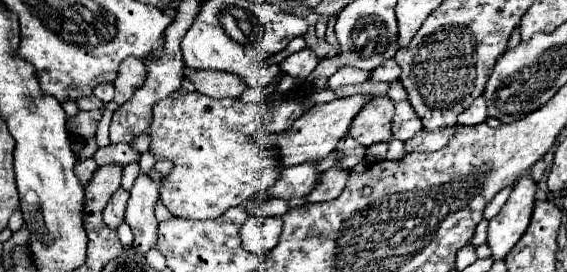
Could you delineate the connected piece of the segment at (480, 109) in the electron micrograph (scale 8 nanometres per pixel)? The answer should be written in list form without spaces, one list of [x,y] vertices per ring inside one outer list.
[[[479,97],[467,111],[463,111],[463,115],[459,115],[459,125],[479,125],[479,123],[485,123],[487,117],[489,115],[487,115],[485,99]]]

